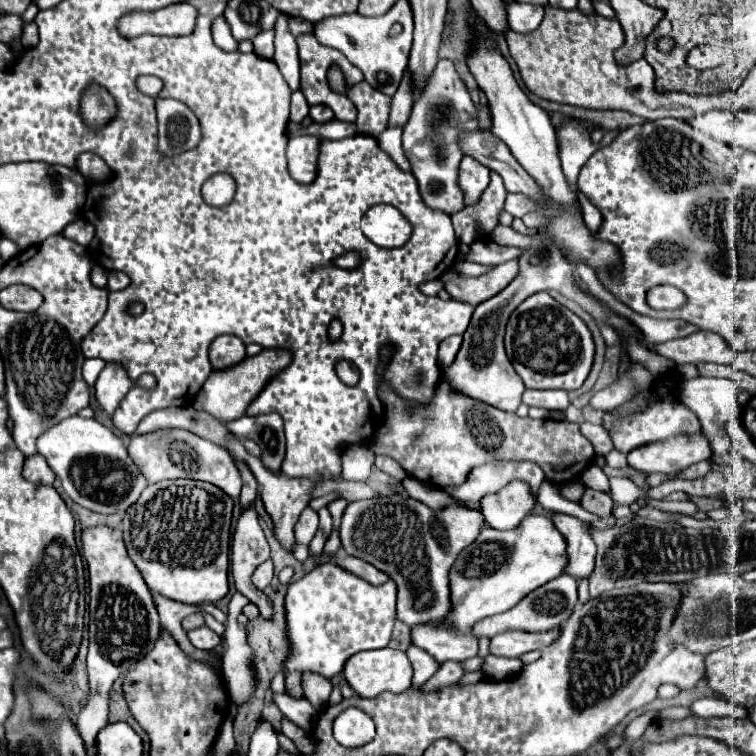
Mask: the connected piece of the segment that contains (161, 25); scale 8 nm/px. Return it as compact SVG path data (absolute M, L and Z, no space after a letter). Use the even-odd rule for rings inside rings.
M171 4L155 12L129 12L119 20L121 36L141 36L141 34L163 34L163 36L185 36L195 28L195 8L191 4Z

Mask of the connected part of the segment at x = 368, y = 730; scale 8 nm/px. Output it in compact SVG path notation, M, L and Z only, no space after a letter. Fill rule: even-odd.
M358 708L343 710L333 724L333 736L345 748L365 746L371 742L375 734L373 720Z

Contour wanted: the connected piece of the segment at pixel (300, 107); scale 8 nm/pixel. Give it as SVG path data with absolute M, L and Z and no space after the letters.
M299 90L293 92L293 96L291 96L291 122L299 124L307 114L309 114L309 104L307 104L305 96Z

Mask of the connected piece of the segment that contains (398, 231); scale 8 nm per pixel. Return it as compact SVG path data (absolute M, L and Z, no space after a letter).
M379 204L363 216L361 230L374 244L383 248L397 248L409 240L413 228L396 208Z

